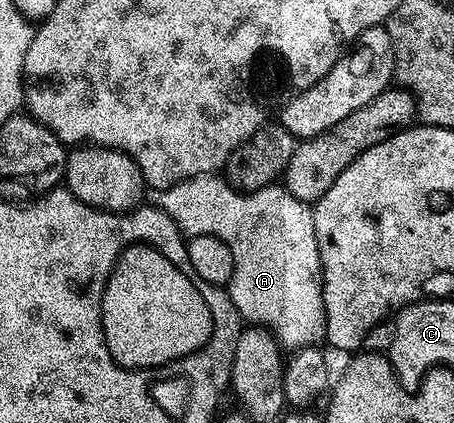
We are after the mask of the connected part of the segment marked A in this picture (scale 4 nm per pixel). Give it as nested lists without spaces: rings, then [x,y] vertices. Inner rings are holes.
[[[216,173],[200,174],[183,180],[171,188],[149,190],[148,201],[157,206],[180,228],[182,235],[214,234],[231,248],[233,271],[228,284],[229,295],[239,308],[242,319],[254,327],[262,327],[276,339],[277,345],[289,352],[317,346],[325,342],[325,305],[321,295],[321,261],[315,240],[313,206],[291,196],[284,185],[265,186],[250,194],[233,189]]]

